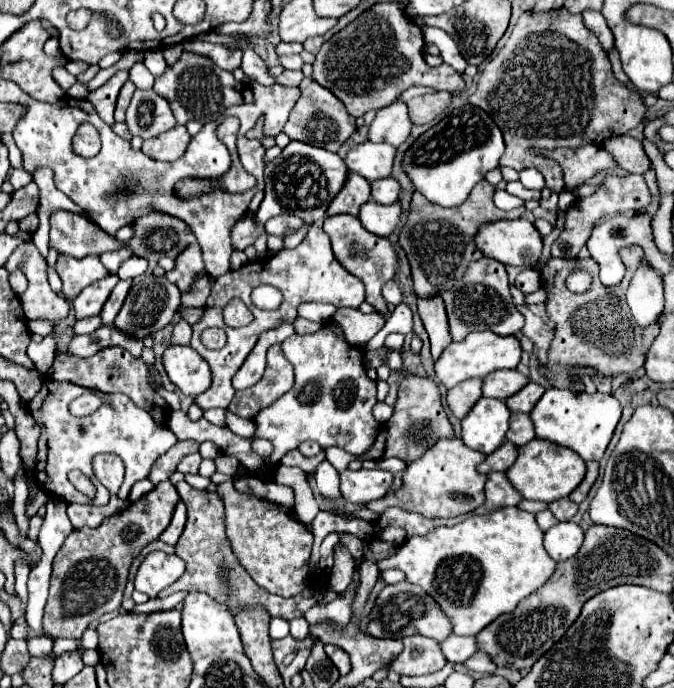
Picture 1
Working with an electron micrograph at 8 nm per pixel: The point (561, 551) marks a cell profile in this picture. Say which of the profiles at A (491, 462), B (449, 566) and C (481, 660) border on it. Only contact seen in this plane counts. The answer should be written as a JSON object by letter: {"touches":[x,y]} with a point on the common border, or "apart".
{"A":"apart","B":{"touches":[546,550]},"C":"apart"}

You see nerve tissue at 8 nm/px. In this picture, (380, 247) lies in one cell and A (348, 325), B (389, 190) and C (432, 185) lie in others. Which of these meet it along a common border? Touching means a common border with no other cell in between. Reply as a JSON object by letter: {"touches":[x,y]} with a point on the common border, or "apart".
{"A":{"touches":[381,314]},"B":"apart","C":"apart"}

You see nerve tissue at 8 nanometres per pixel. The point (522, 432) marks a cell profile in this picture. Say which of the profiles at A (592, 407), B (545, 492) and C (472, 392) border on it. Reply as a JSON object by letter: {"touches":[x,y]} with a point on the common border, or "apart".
{"A":{"touches":[533,425]},"B":{"touches":[526,442]},"C":"apart"}

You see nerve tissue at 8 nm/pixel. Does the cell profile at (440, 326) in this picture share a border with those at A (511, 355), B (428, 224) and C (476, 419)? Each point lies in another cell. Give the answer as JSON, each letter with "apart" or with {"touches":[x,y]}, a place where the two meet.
{"A":{"touches":[443,351]},"B":{"touches":[428,297]},"C":"apart"}

